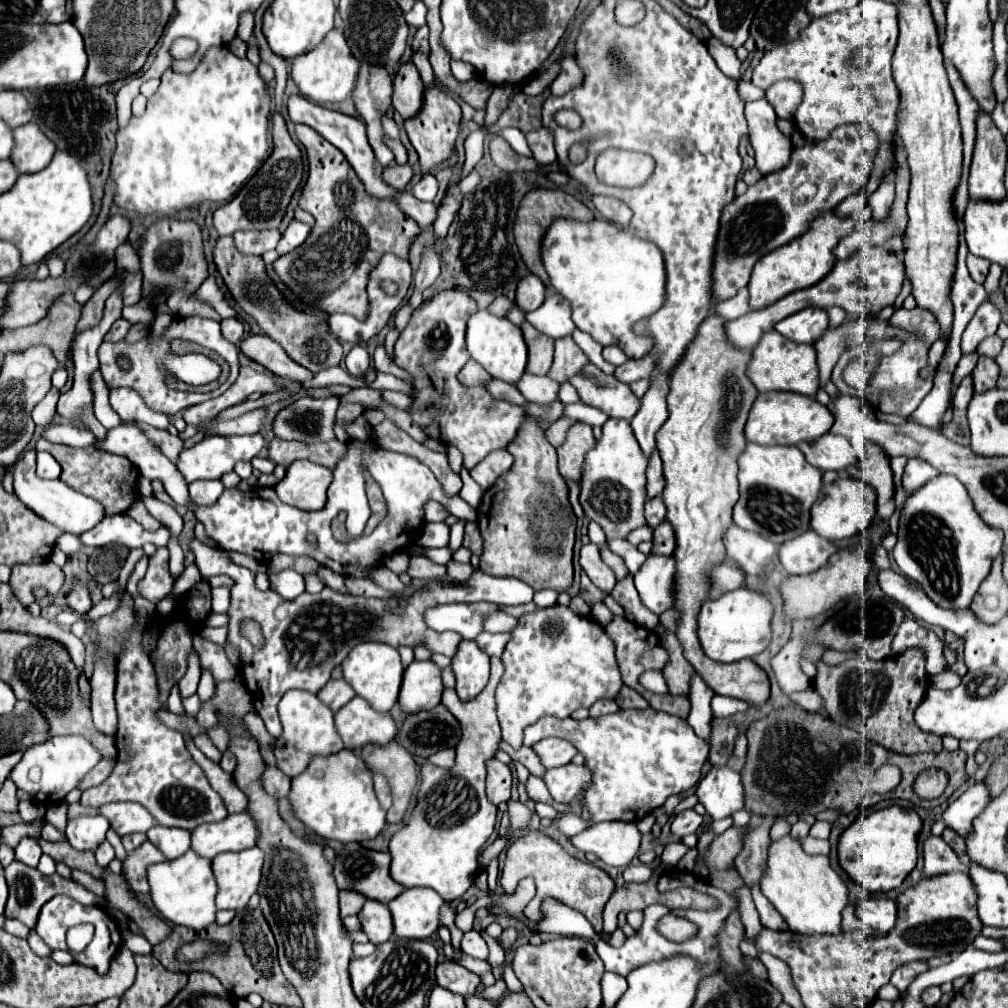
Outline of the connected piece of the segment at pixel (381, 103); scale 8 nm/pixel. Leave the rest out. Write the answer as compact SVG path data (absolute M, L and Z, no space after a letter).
M363 64L353 90L353 102L357 112L367 124L369 144L381 166L389 166L395 160L391 148L383 140L385 130L381 122L385 112L391 108L391 94L393 94L393 82L385 72L385 68Z

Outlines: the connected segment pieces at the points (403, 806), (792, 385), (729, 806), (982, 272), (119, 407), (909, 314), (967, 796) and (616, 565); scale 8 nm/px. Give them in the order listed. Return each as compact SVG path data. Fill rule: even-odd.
M391 740L385 746L363 746L361 758L371 770L387 776L393 790L393 806L387 812L387 822L401 822L417 786L417 764L413 756L397 740Z
M771 330L761 338L761 342L753 348L751 360L747 366L747 378L753 382L757 392L771 390L787 390L805 396L813 396L819 390L819 368L815 362L815 348L811 344L797 344Z
M711 766L707 776L697 784L695 794L713 820L731 816L745 802L741 774L731 766Z
M967 254L967 268L971 272L971 278L979 284L983 284L987 272L989 272L989 262L985 258L973 258L973 254Z
M119 386L119 388L109 390L109 402L111 402L111 408L119 414L119 418L123 422L127 422L127 420L139 420L139 422L145 422L145 424L151 424L151 426L163 428L163 430L169 426L167 416L155 412L155 410L149 410L143 404L143 398L133 388Z
M899 308L891 320L889 320L893 326L901 326L901 328L907 328L907 330L919 330L921 334L925 334L925 342L933 344L939 336L941 336L941 326L935 318L935 314L931 310L925 310L925 308L913 308L913 310L905 310L905 308Z
M975 782L953 804L949 804L949 808L943 812L943 820L961 836L967 836L973 818L985 810L989 800L991 798L989 790L985 790L985 782Z
M604 544L600 547L600 555L605 564L607 564L607 566L609 566L613 572L615 572L618 582L627 576L628 569L623 558L611 552L607 544Z

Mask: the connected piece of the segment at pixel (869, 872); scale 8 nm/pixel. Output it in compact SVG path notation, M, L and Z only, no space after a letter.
M889 806L857 818L839 838L841 868L869 892L889 892L899 888L917 864L917 836L921 818L915 810Z

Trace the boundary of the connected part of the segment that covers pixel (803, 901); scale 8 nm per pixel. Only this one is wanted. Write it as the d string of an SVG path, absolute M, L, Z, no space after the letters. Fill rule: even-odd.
M791 836L769 846L767 872L761 880L761 892L785 918L789 928L799 934L841 934L841 912L849 904L849 888L831 868L827 856L809 856Z

